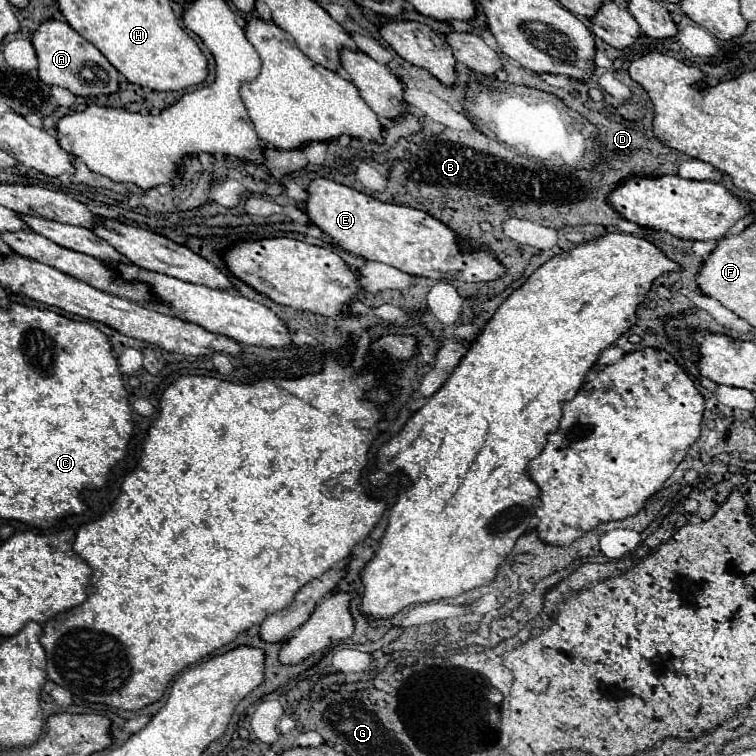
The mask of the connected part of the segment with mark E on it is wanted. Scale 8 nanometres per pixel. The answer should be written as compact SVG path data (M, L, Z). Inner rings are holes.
M319 177L309 183L309 199L303 205L303 211L311 225L329 235L343 251L391 265L415 277L445 281L493 281L505 273L489 249L461 253L455 233L431 215L403 205L383 203L329 179Z

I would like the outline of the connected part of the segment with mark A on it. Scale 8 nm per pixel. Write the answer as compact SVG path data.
M49 19L39 25L31 39L37 59L39 59L39 79L47 85L59 85L69 89L71 93L83 97L109 95L119 89L119 73L117 69L103 57L103 53L83 39L69 23Z

